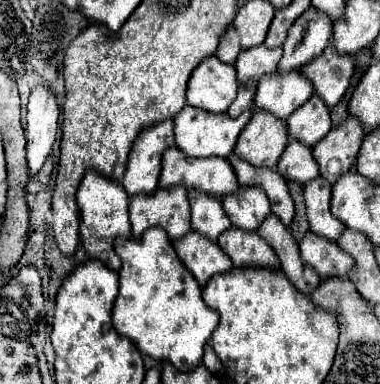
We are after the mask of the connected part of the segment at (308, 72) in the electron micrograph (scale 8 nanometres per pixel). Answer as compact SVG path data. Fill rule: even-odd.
M331 45L323 51L323 57L311 61L311 65L301 69L301 75L307 77L313 85L313 95L317 95L327 107L335 107L349 87L353 75L351 57L335 57Z

